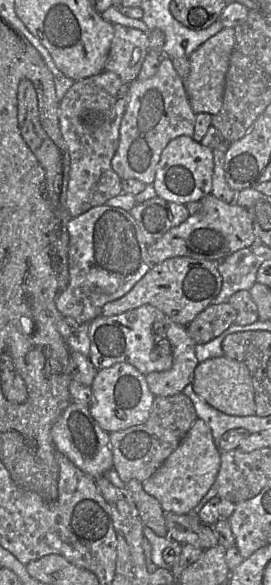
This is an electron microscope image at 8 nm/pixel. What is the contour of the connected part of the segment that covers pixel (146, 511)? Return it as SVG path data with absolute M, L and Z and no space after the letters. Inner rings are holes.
M131 479L126 488L132 496L132 500L139 511L139 518L143 525L151 528L158 536L169 537L166 527L165 512L159 501L149 495L144 489L142 482Z

